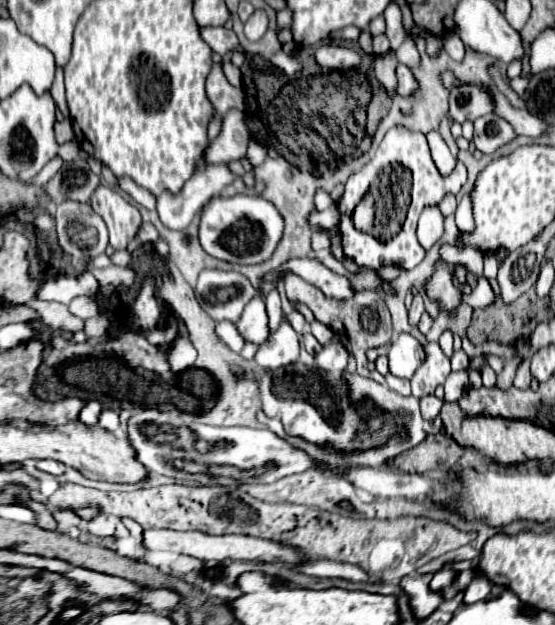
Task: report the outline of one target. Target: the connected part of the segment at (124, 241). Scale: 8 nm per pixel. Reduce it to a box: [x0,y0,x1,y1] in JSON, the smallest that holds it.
[90,184,142,250]

